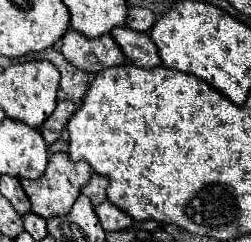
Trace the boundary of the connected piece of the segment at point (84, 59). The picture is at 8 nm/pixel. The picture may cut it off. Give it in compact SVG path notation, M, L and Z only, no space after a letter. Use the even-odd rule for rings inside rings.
M69 30L61 40L61 54L83 72L97 74L99 70L125 64L125 56L115 40L105 34L99 38L87 38L75 30Z

